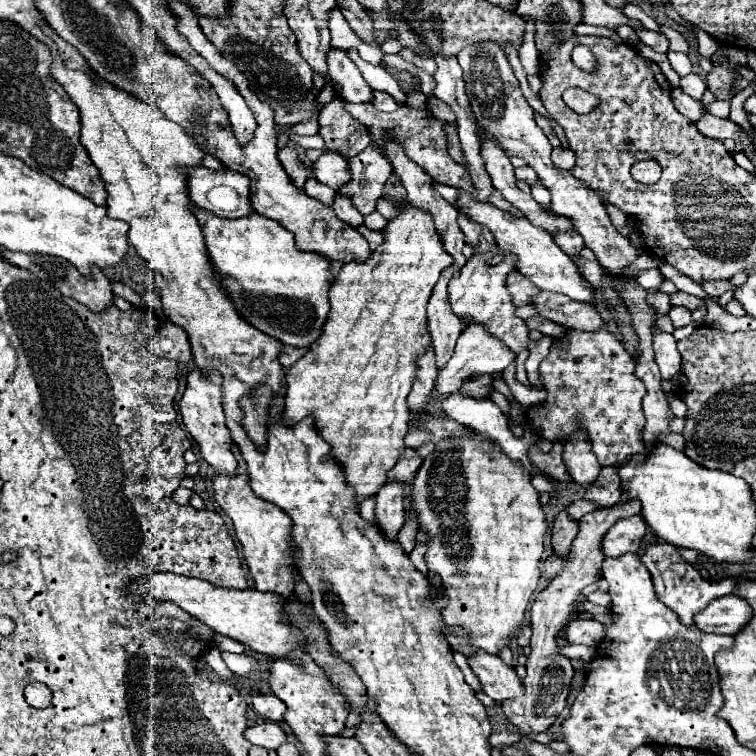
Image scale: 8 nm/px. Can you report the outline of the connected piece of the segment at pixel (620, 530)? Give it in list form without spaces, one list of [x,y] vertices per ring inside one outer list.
[[[640,515],[620,519],[612,525],[612,529],[602,539],[602,553],[606,557],[620,557],[624,553],[636,553],[640,547],[640,541],[648,527],[644,525],[644,519]]]

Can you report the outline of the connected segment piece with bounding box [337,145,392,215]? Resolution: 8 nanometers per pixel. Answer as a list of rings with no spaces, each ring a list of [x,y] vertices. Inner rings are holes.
[[[370,145],[360,153],[360,157],[356,157],[356,161],[350,161],[348,169],[351,178],[337,193],[350,197],[354,207],[362,215],[368,215],[376,209],[378,199],[385,195],[384,188],[392,175],[392,165]]]

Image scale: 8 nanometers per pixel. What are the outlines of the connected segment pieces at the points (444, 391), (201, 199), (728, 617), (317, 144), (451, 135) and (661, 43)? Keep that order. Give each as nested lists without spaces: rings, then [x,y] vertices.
[[[470,325],[460,333],[450,361],[438,371],[436,381],[434,381],[434,391],[438,395],[450,395],[458,391],[466,379],[474,379],[478,375],[502,373],[510,363],[512,363],[512,353],[508,353],[508,349],[504,349],[504,345],[496,341],[496,337],[488,337],[488,333],[480,329],[480,325]]]
[[[206,167],[186,169],[188,195],[200,209],[212,211],[220,217],[244,217],[252,213],[250,181],[232,171],[212,171]]]
[[[724,595],[714,599],[706,609],[694,615],[694,625],[704,633],[718,633],[718,635],[736,635],[746,621],[750,621],[750,605],[736,597]]]
[[[312,135],[312,137],[294,137],[294,141],[298,145],[302,145],[304,149],[324,149],[324,139],[320,135]]]
[[[447,123],[446,127],[447,132],[447,149],[454,161],[464,165],[465,160],[460,146],[460,140],[458,137],[457,127],[452,123]]]
[[[636,29],[638,33],[638,39],[652,47],[656,53],[668,53],[668,39],[662,35],[662,33],[656,33],[656,31],[650,31],[650,29]]]

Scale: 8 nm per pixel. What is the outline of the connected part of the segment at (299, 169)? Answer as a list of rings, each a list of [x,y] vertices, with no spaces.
[[[284,147],[284,149],[278,151],[278,159],[280,159],[282,167],[286,169],[288,177],[292,179],[292,183],[296,183],[296,187],[304,187],[304,181],[308,179],[308,173],[306,173],[306,167],[300,161],[298,153],[292,147]]]

